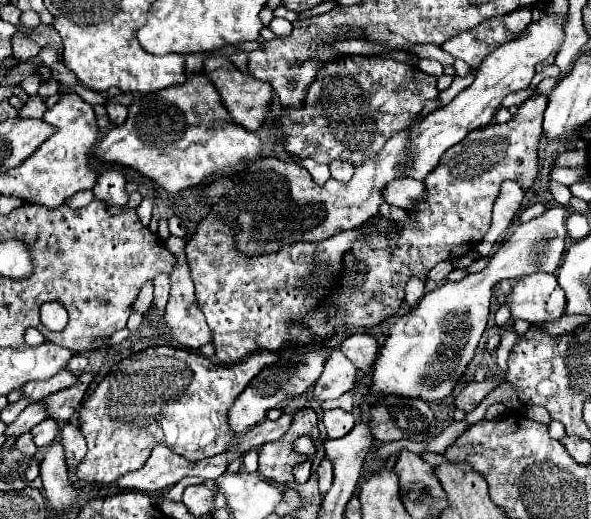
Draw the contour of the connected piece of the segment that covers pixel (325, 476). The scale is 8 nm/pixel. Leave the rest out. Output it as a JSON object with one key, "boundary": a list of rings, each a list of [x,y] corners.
{"boundary":[[[324,459],[324,461],[320,463],[318,475],[320,475],[320,491],[322,491],[322,495],[324,495],[324,493],[330,489],[330,485],[332,485],[332,463],[330,463],[328,459]]]}

